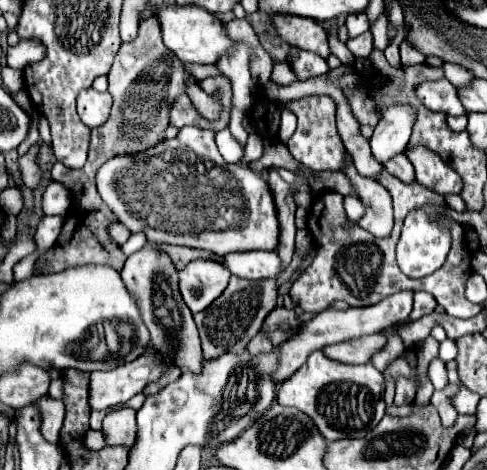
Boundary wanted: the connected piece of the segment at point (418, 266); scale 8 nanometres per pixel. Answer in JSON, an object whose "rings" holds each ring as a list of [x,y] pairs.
{"rings":[[[423,206],[423,208],[409,212],[405,218],[403,232],[397,242],[395,252],[397,252],[397,264],[401,272],[407,274],[409,278],[423,278],[439,269],[446,260],[451,247],[451,234],[449,230],[435,222],[435,214],[439,212],[431,210],[431,206]]]}

